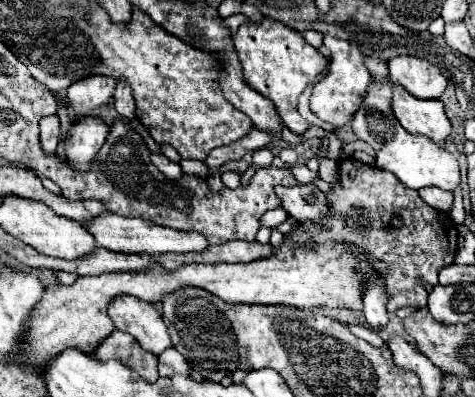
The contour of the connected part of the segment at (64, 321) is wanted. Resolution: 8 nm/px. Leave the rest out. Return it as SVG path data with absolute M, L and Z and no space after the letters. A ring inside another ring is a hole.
M345 158L339 164L339 184L333 186L333 192L327 194L327 200L331 202L331 218L319 224L305 222L303 230L297 230L285 236L285 242L277 248L275 256L269 256L263 260L255 260L249 264L183 264L175 270L167 270L161 264L151 264L151 268L145 268L141 272L111 272L111 274L99 274L99 276L81 276L71 286L63 286L63 284L47 286L47 292L43 300L39 302L39 308L35 308L35 320L31 320L31 332L27 332L31 356L39 360L47 360L47 356L61 352L63 348L69 348L69 346L83 348L85 352L95 352L99 340L113 332L113 322L107 316L107 308L109 308L109 302L121 294L139 296L139 298L143 296L145 302L155 304L155 302L161 302L163 296L179 288L195 286L195 288L203 288L219 296L221 300L229 304L263 304L263 306L281 304L281 306L295 306L295 308L327 306L327 308L361 310L361 278L353 272L353 268L359 260L365 260L365 258L355 256L353 252L337 244L339 240L363 246L375 258L385 260L389 264L389 274L383 278L387 292L389 292L389 302L387 302L389 312L395 312L403 306L423 308L427 304L427 290L423 284L419 284L419 280L435 286L439 270L449 266L455 258L457 226L453 224L453 220L447 214L441 214L429 204L425 204L419 192L403 186L395 174L387 170L371 168L371 166L361 168L361 164L355 158ZM393 216L399 216L405 226L395 228L391 224Z

